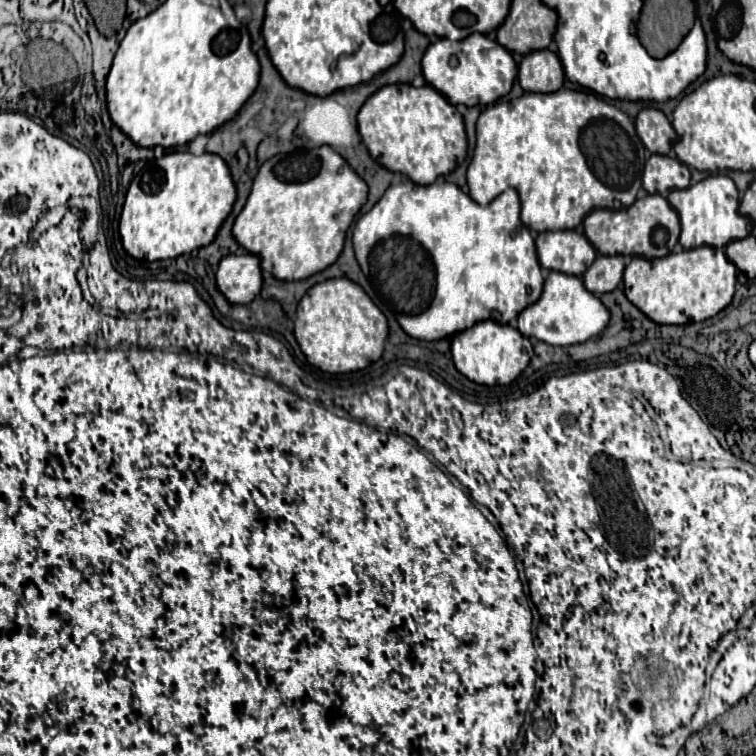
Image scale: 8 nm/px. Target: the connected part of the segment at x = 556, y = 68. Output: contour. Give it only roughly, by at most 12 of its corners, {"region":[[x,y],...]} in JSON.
{"region":[[548,49],[528,53],[518,81],[532,93],[558,91],[564,71]]}

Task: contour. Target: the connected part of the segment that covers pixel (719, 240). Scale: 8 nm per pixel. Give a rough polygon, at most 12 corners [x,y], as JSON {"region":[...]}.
{"region":[[730,177],[668,195],[680,245],[724,249],[748,235]]}

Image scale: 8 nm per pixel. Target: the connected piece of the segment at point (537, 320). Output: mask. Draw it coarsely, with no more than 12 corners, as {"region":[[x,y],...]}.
{"region":[[550,271],[518,331],[550,345],[596,337],[610,321],[580,277]]}

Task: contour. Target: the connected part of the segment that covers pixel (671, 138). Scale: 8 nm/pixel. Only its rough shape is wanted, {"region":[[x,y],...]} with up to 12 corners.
{"region":[[638,113],[636,131],[650,153],[666,155],[676,141],[666,115]]}

